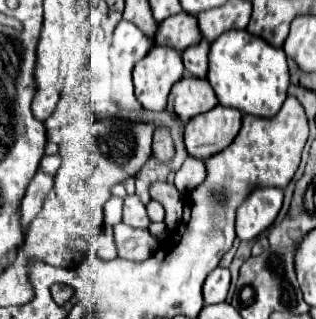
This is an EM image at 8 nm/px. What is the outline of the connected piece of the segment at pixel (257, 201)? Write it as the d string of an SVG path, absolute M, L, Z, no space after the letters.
M257 188L237 210L237 236L241 240L253 240L267 230L283 204L281 188Z

